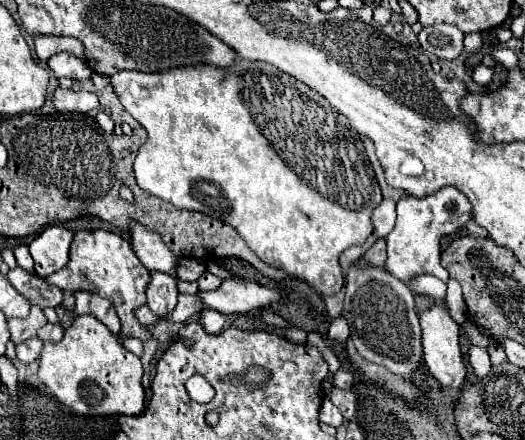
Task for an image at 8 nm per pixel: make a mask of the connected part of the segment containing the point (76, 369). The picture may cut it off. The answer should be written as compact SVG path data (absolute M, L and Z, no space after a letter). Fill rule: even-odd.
M78 316L60 342L44 342L38 378L66 406L82 416L138 416L146 404L142 386L144 368L96 316Z

